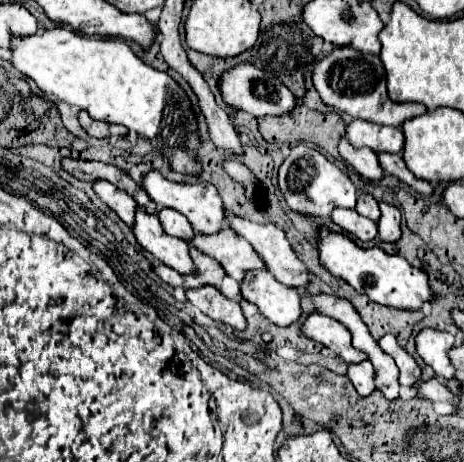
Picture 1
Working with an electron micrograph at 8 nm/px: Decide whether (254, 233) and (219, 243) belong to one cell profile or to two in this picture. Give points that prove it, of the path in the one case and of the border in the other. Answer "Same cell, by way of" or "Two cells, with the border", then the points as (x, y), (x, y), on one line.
Two cells, with the border (228, 222), (238, 236), (252, 244), (254, 250), (262, 258), (263, 263), (266, 263), (266, 269)

